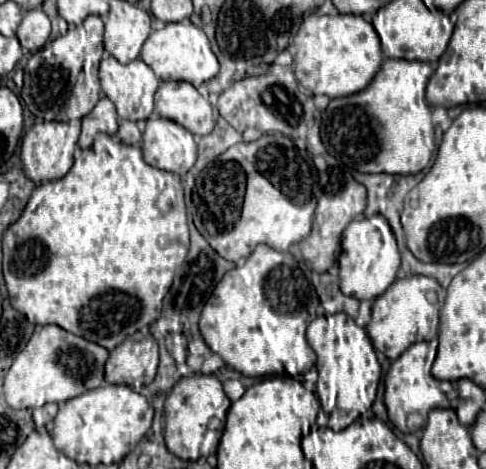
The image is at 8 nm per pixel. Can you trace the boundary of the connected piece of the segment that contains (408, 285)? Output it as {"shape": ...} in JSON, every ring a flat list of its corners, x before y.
{"shape":[[416,274,397,279,381,297,375,299,371,323,365,327,373,347,389,359,397,359,409,345,429,341,438,334,439,311,446,298,447,288,431,277]]}

